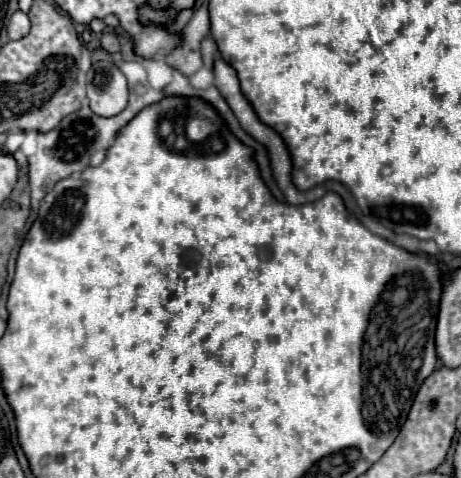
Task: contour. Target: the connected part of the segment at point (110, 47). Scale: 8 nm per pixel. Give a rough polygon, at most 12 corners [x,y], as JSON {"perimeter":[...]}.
{"perimeter":[[102,33],[100,45],[108,53],[120,51],[118,37]]}

